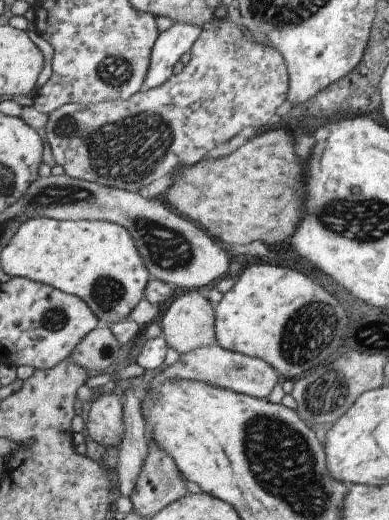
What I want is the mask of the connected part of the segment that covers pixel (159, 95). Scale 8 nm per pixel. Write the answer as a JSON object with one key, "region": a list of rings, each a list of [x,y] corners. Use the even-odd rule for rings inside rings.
{"region":[[[214,18],[201,25],[200,35],[189,49],[189,55],[190,59],[186,65],[183,65],[180,73],[172,74],[162,85],[158,85],[154,89],[140,90],[124,101],[112,100],[90,105],[65,104],[48,114],[48,121],[44,126],[46,128],[44,129],[44,135],[48,144],[50,144],[54,162],[62,167],[64,174],[70,178],[85,180],[102,186],[112,186],[129,192],[137,192],[161,177],[172,179],[172,175],[178,171],[180,165],[194,165],[194,163],[202,161],[218,143],[230,139],[238,131],[242,131],[244,127],[260,129],[272,124],[272,117],[278,111],[278,107],[286,100],[286,89],[288,89],[287,69],[284,59],[278,55],[278,51],[274,51],[272,47],[268,47],[264,43],[252,41],[252,35],[248,31],[242,31],[240,27],[236,27],[231,20]]]}

